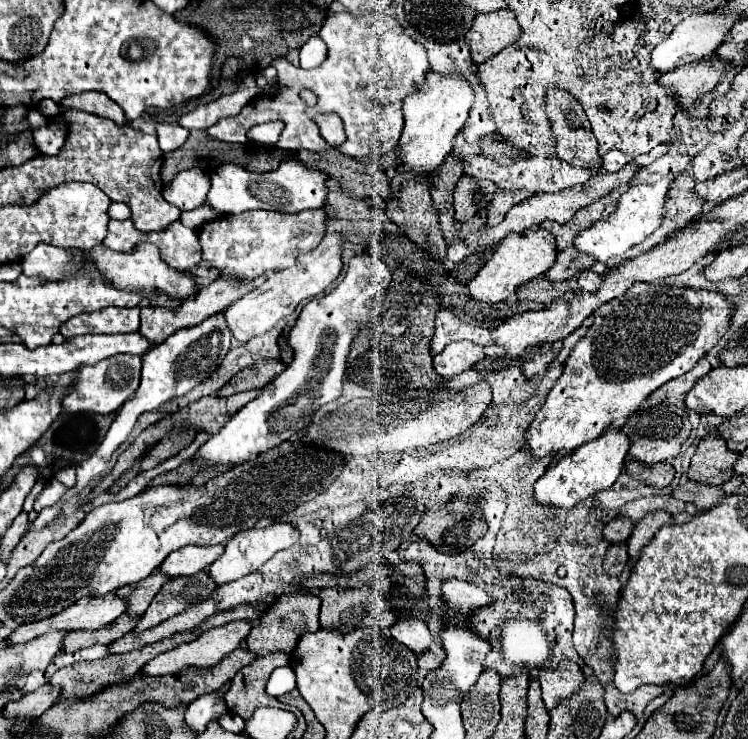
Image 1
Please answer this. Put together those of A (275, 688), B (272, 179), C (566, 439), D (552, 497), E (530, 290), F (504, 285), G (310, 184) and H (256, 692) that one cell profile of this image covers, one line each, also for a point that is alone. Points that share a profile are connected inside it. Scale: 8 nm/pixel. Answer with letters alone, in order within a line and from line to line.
A
B G
C
D
E
F
H

